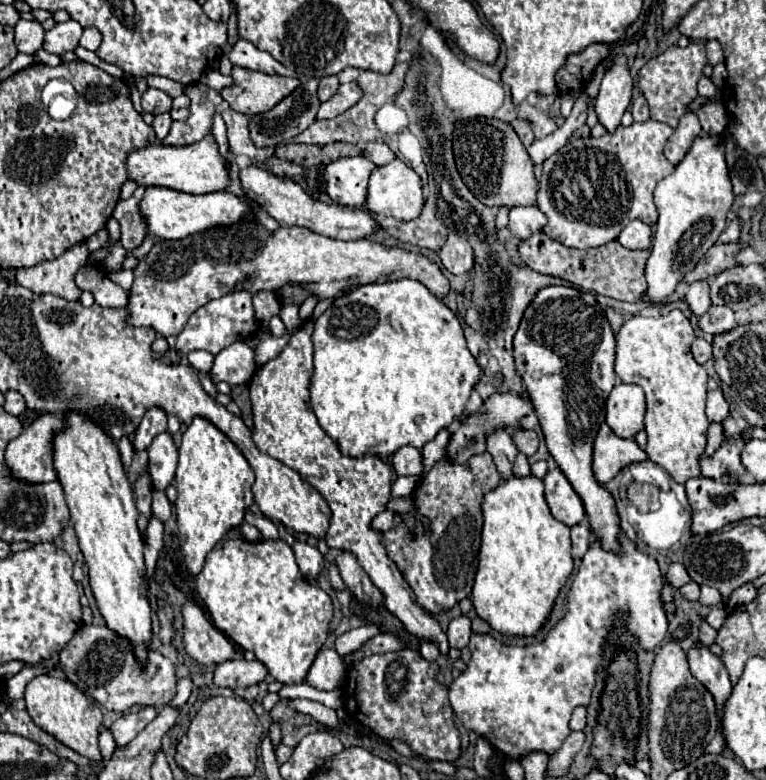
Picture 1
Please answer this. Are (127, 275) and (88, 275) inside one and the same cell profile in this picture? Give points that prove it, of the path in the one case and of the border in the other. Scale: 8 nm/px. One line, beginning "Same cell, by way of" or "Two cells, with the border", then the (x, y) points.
Two cells, with the border (107, 273), (110, 280), (119, 284), (128, 295)

